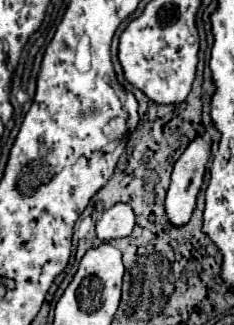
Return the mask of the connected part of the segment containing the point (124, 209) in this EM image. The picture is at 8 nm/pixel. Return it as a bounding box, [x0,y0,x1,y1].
[97,203,135,241]

